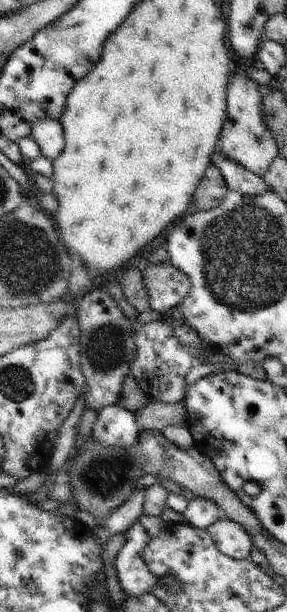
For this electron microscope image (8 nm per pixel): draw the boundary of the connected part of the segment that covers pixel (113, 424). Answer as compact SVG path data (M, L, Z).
M117 403L103 408L92 428L95 442L111 448L131 448L142 430L135 414Z

